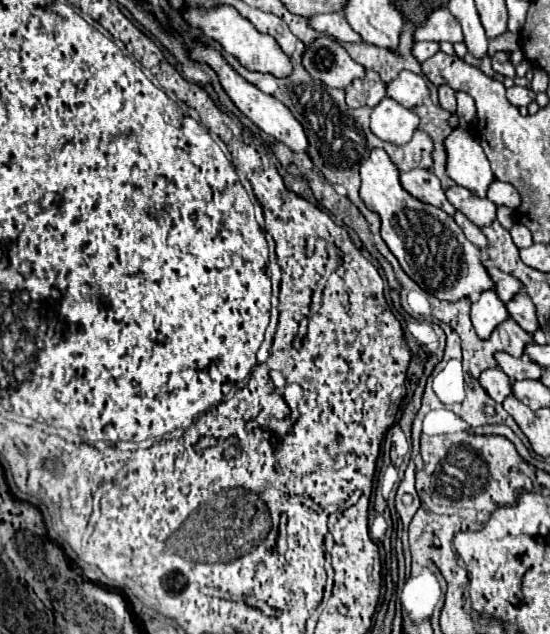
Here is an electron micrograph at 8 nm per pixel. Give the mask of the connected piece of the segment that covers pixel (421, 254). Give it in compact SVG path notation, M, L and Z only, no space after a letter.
M374 149L370 153L360 167L360 179L360 199L380 217L380 235L384 243L398 259L406 275L420 285L420 289L438 299L458 301L462 297L470 297L472 293L482 293L494 287L480 261L480 251L466 239L462 229L448 213L414 199L402 189L398 181L398 169L384 149Z

